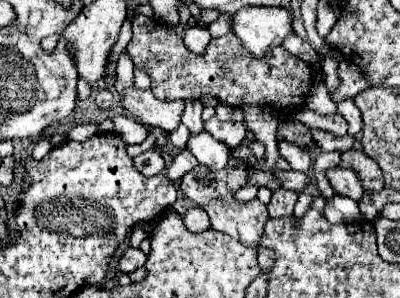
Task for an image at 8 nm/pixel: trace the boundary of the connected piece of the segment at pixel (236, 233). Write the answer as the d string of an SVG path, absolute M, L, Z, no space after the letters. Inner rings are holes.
M231 154L229 164L221 172L211 172L209 168L197 164L187 176L181 178L179 188L191 202L195 202L199 208L203 208L209 214L213 230L229 232L229 236L233 236L235 240L239 240L245 246L257 246L269 214L267 214L267 206L261 200L239 202L233 198L233 194L239 188L243 188L247 184L247 180L249 180L247 162L243 158L237 158Z

